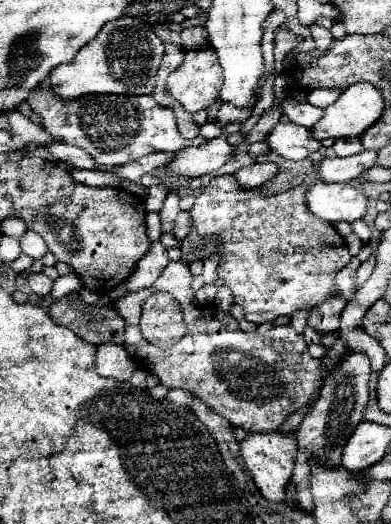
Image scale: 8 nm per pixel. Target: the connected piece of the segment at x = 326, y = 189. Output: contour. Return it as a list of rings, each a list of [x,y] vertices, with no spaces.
[[[374,167],[368,169],[362,177],[344,181],[344,183],[316,183],[308,185],[306,207],[308,211],[322,221],[356,221],[366,213],[366,197],[362,183],[374,181]]]

